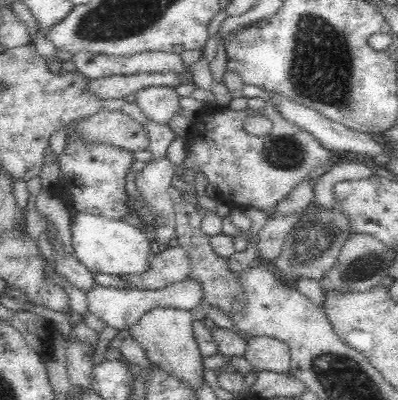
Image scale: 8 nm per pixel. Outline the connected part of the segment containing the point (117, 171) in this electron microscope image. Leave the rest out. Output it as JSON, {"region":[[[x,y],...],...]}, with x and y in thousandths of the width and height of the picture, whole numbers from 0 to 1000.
{"region":[[[188,328],[166,340],[163,375],[148,393],[151,433],[128,485],[151,495],[173,528],[176,568],[178,548],[193,528],[312,553],[312,543],[337,538],[317,510],[312,468],[312,445],[332,408],[334,393],[317,375],[281,360],[211,355]]]}

